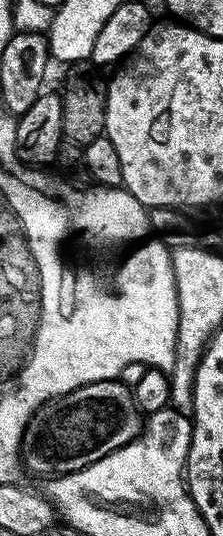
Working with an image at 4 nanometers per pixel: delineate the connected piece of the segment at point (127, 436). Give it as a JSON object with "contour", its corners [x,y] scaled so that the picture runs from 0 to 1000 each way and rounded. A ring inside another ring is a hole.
{"contour":[[[422,707],[363,713],[350,726],[256,737],[143,769],[81,826],[81,841],[108,847],[108,864],[161,886],[247,890],[359,879],[386,868],[511,845],[534,834],[596,826],[637,810],[637,769],[610,756],[596,724],[516,707]]]}

